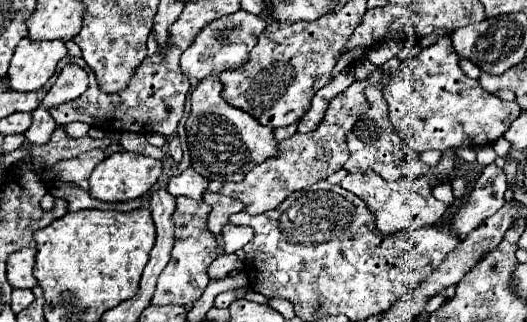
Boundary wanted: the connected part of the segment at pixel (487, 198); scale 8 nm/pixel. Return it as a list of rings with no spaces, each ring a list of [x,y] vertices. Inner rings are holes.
[[[487,165],[469,195],[469,201],[453,219],[453,231],[459,235],[469,235],[483,219],[493,215],[503,207],[503,193],[507,191],[507,181],[503,169],[497,165]]]

